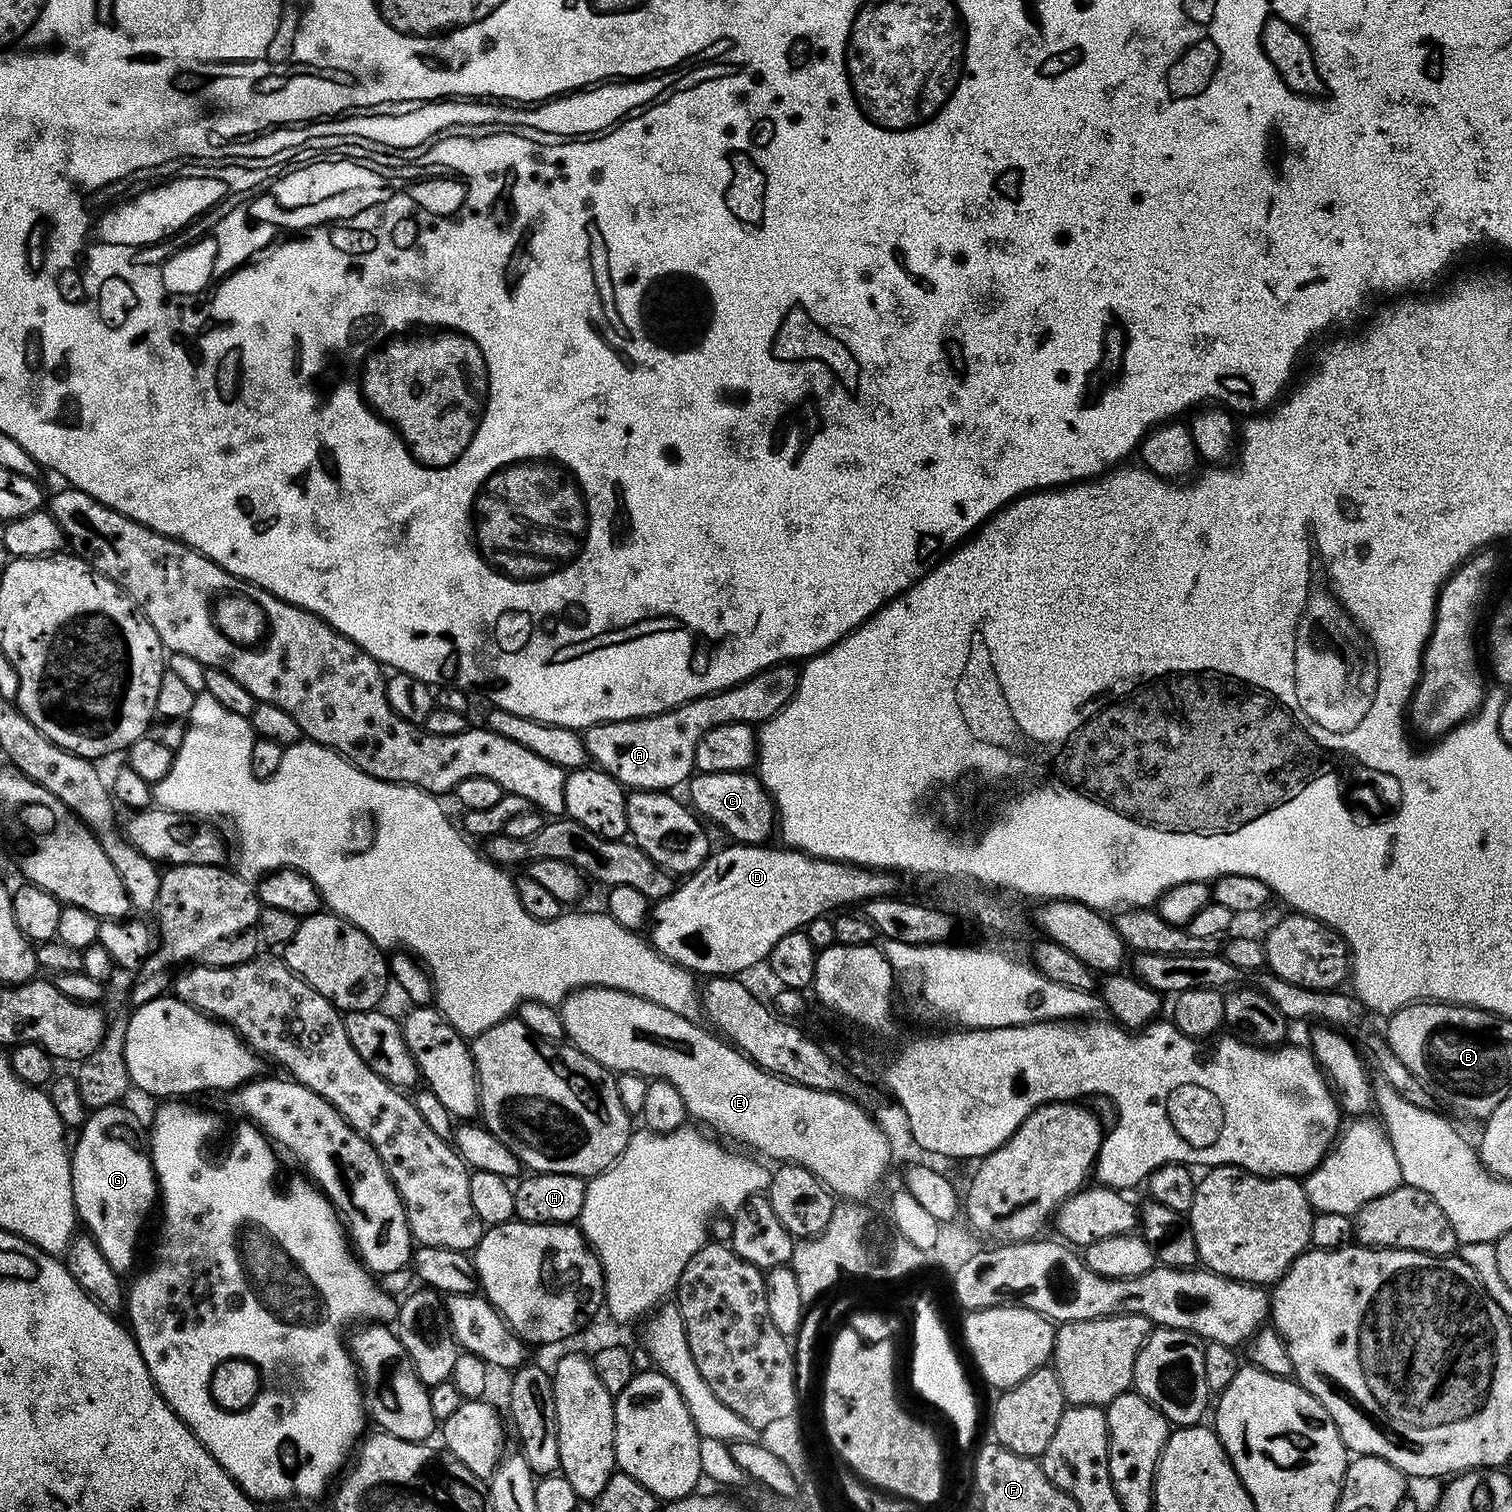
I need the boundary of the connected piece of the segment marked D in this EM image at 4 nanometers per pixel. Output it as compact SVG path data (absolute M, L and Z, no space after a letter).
M732 842L729 843L729 845L729 848L724 848L721 850L721 852L718 852L718 850L713 851L711 855L708 857L708 859L705 861L705 863L701 865L701 867L697 869L696 872L692 873L687 878L681 879L679 883L677 883L675 887L673 887L672 892L668 896L664 896L661 898L661 900L655 901L654 907L651 909L650 912L650 928L652 924L652 936L650 935L650 943L652 947L655 948L657 952L660 952L668 960L672 960L676 964L681 964L683 968L688 969L689 973L696 974L696 972L701 972L701 974L704 975L704 978L711 978L714 976L735 977L737 974L744 974L740 972L746 971L747 968L754 967L755 964L763 965L765 961L767 961L768 955L770 954L770 950L774 950L774 945L776 945L778 941L781 940L781 938L786 938L786 934L790 934L791 932L799 932L801 930L807 929L808 924L811 923L812 920L818 918L819 916L827 916L829 914L835 913L837 910L840 910L835 910L835 908L840 908L843 906L843 904L858 903L857 905L859 905L861 902L867 902L869 900L882 899L884 897L895 897L898 892L896 891L896 887L899 886L901 880L901 877L897 875L897 873L895 872L890 872L887 870L877 870L875 868L861 868L858 864L845 864L843 860L822 860L819 856L810 856L807 852L793 850L787 846L779 846L780 848L768 848L772 846L761 846L758 844L742 844L739 842Z

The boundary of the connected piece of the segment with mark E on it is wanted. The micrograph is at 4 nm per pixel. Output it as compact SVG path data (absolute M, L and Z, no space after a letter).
M577 988L564 997L558 1011L564 1035L573 1048L594 1058L594 1062L613 1073L637 1072L640 1076L670 1082L682 1094L689 1117L693 1121L701 1120L696 1121L701 1125L709 1124L713 1133L721 1132L745 1144L740 1145L745 1149L753 1148L748 1150L761 1152L756 1153L761 1157L769 1156L764 1157L769 1161L803 1166L841 1199L862 1202L875 1197L879 1182L890 1168L894 1144L872 1119L865 1105L836 1092L814 1090L776 1076L757 1066L715 1031L707 1032L699 1028L694 1021L688 1020L687 1015L674 1014L674 1010L666 1010L666 1006L658 1006L646 998L617 988Z

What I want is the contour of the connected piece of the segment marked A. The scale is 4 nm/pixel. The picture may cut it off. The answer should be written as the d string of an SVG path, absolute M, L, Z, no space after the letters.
M773 666L757 672L748 680L735 684L732 688L724 688L720 692L712 692L708 696L700 696L696 700L684 700L681 708L672 708L669 712L657 711L654 716L646 716L638 720L612 720L609 724L593 724L583 733L582 739L591 763L602 772L608 772L625 789L644 789L646 791L663 792L676 790L693 775L696 768L696 747L702 734L711 728L723 724L759 725L767 722L788 705L788 701L796 693L798 683L797 669L792 666Z

